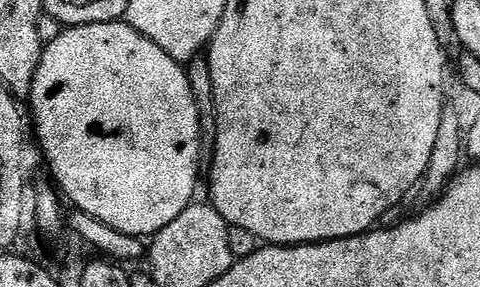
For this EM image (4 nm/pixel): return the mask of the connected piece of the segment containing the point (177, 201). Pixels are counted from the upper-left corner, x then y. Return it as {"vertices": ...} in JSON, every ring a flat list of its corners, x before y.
{"vertices":[[125,21,117,23,89,23,83,27,66,27,51,43,45,44,42,60,36,69,36,77,32,81,32,89,28,100,30,111,34,114,34,131,38,134,38,143,42,146,42,155,50,166,49,174,56,184,57,190,67,200,74,202,79,211,96,217,96,221,104,221,112,229,120,229,120,233,128,233,139,237,152,237,164,225,176,221,184,209,195,202,194,190,198,187,198,154,200,153,200,113,196,113,196,97,192,97,192,85,188,85,186,67,176,62,160,45,148,41,136,29,132,29]]}

